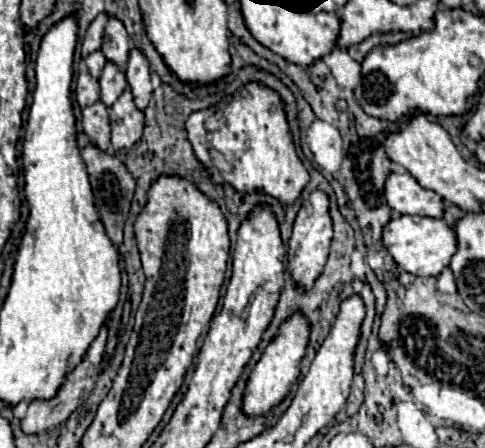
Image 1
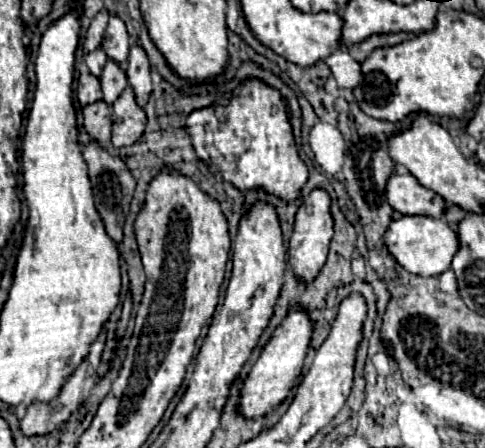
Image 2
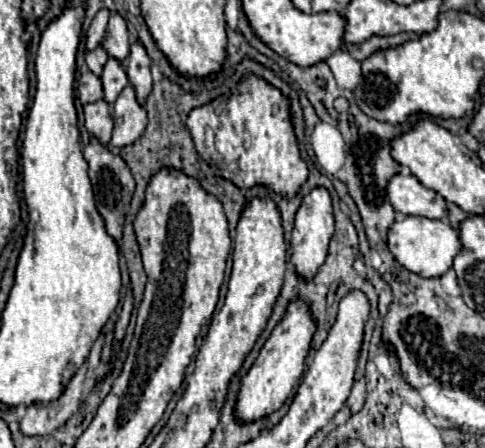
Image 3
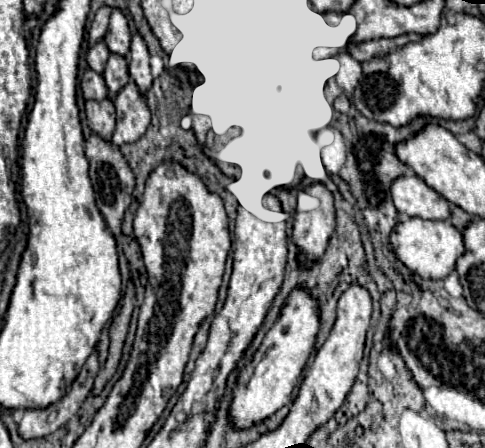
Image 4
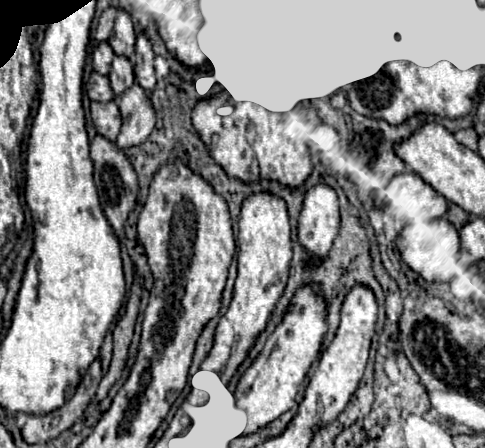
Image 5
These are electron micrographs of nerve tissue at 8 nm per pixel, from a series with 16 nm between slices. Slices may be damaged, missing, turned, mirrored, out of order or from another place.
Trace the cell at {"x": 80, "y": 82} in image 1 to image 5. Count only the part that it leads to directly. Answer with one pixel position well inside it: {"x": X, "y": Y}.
{"x": 99, "y": 88}

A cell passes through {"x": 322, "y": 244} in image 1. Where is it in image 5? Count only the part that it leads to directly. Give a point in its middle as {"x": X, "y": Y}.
{"x": 319, "y": 217}

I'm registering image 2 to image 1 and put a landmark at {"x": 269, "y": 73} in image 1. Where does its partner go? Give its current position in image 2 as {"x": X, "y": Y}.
{"x": 269, "y": 73}

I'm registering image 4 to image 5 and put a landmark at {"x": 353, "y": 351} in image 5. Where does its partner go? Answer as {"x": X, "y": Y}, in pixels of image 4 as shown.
{"x": 349, "y": 348}

